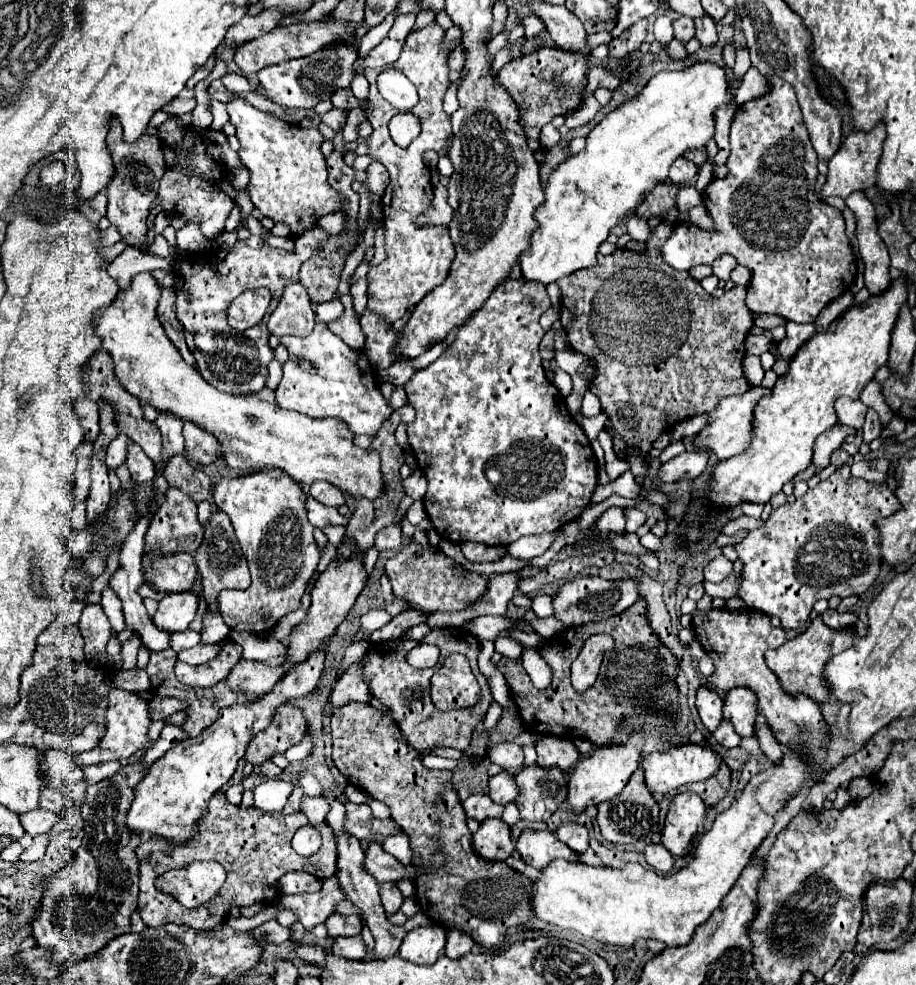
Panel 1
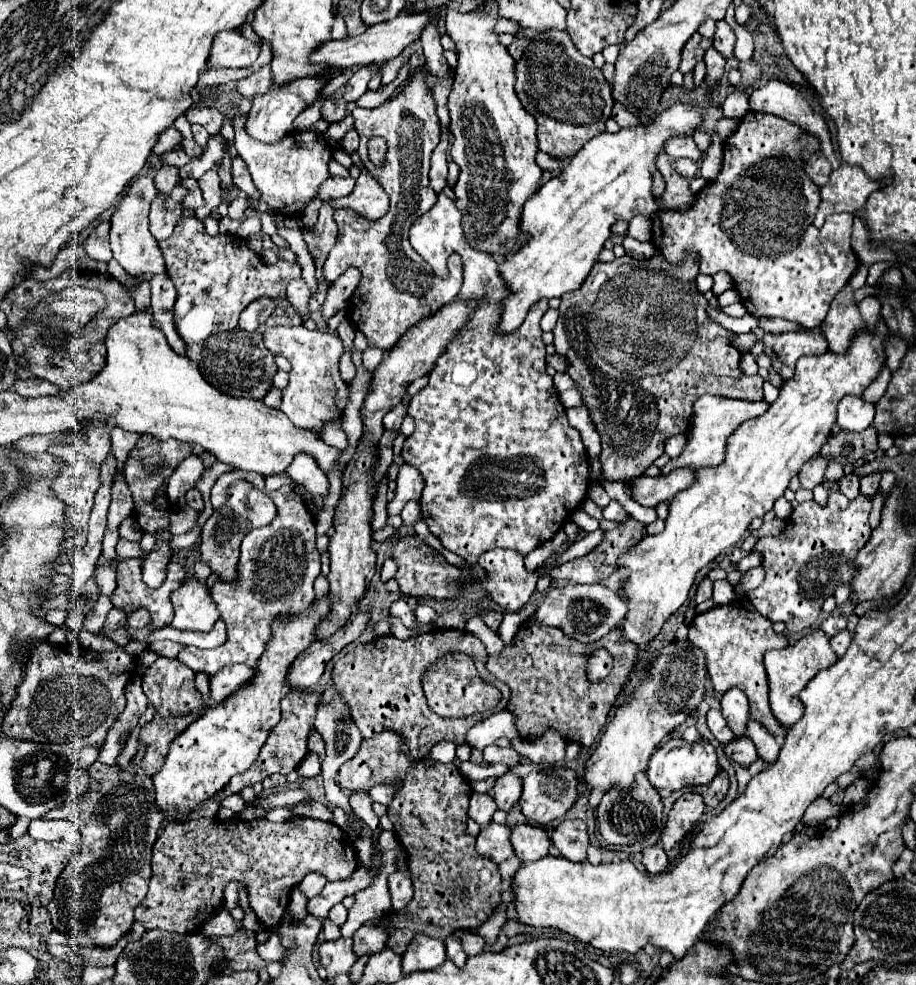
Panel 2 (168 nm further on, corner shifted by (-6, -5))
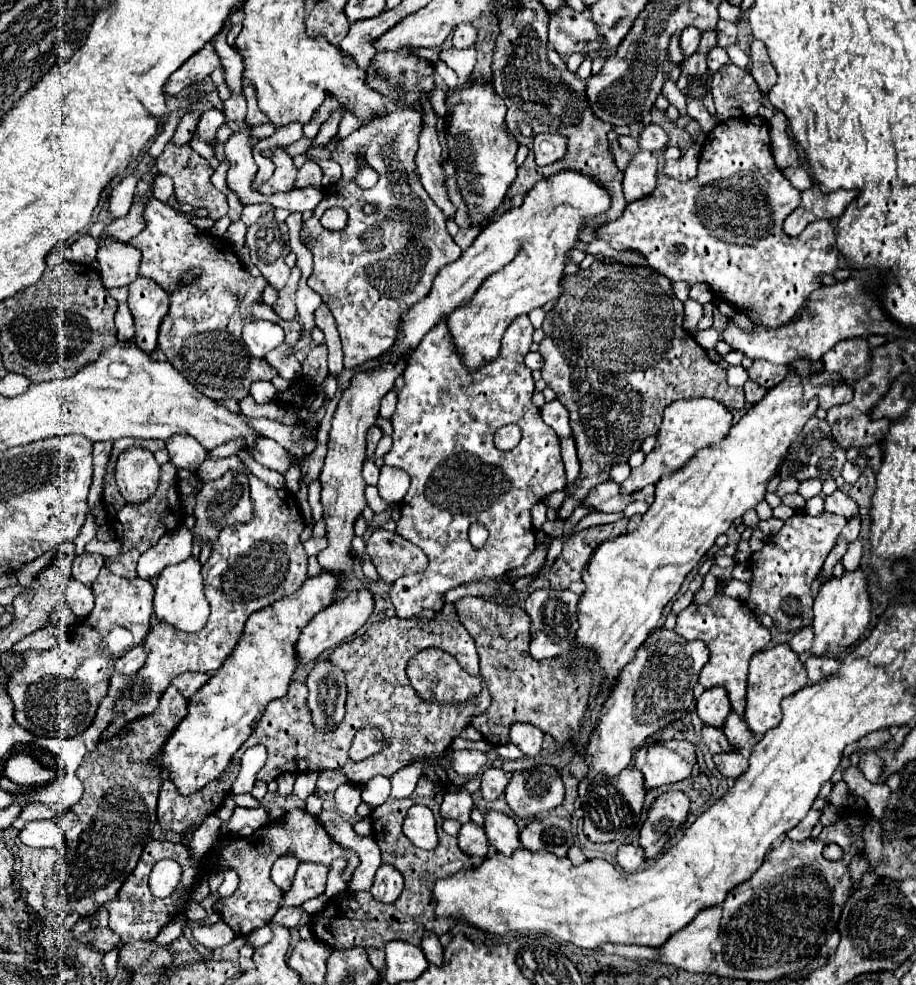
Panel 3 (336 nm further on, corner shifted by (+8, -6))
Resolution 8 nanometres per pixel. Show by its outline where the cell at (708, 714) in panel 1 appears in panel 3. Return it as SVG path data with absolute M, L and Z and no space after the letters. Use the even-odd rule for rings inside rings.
M702 727L702 741L704 745L710 749L710 753L722 753L722 751L734 751L734 747L728 743L728 739L724 739L722 729L716 727Z

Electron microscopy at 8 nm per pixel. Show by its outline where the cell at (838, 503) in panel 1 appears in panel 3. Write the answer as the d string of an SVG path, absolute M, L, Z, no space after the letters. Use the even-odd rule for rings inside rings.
M798 511L790 519L786 519L784 527L750 557L754 579L750 583L750 595L746 603L752 613L756 613L758 617L770 615L778 631L782 633L808 627L812 623L810 585L816 579L822 563L826 561L846 523L848 519L844 519L842 515L832 515L828 511L822 511L818 517Z

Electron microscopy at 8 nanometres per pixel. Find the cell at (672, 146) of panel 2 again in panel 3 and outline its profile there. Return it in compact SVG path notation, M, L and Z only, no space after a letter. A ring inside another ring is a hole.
M648 125L640 135L640 149L644 151L664 151L668 147L668 135L658 125Z

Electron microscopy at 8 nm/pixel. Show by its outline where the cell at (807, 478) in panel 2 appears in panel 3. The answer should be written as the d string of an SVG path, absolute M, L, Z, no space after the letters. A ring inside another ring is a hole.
M782 479L780 485L778 485L776 495L778 497L784 497L786 493L796 493L798 491L798 485L800 485L800 481L796 481L796 479Z

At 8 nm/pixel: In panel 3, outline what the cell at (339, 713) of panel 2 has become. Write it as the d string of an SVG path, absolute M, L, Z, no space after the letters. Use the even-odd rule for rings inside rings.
M318 661L306 679L308 707L314 729L320 733L336 731L344 717L346 683L344 673L330 661Z

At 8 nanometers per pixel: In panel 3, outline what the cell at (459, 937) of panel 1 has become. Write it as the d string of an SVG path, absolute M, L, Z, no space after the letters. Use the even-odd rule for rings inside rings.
M434 931L424 933L424 939L422 939L420 947L422 947L422 951L424 951L424 955L430 963L434 963L438 967L444 965L444 949L442 949L442 945L438 941L438 935Z

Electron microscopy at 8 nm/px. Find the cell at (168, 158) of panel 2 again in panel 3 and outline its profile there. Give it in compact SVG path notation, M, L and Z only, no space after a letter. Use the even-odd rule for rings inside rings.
M168 143L164 153L156 160L156 166L160 173L166 173L172 177L174 183L174 195L178 201L186 201L194 207L208 207L210 209L210 219L220 219L228 213L228 201L226 195L220 193L212 183L210 183L210 175L212 175L212 167L208 165L208 161L204 157L200 157L198 153L192 151L190 145L172 145Z

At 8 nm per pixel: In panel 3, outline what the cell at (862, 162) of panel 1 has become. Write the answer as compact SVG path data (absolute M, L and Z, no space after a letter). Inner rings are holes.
M816 183L802 191L802 203L786 217L784 231L788 235L800 235L808 223L818 219L838 219L844 213L844 207L856 197L856 191L832 191L830 195L824 195Z

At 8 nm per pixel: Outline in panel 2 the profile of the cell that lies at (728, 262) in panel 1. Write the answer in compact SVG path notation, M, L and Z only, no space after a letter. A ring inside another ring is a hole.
M718 272L714 274L714 286L712 286L712 292L714 296L720 296L722 292L726 292L728 288L732 288L732 278L726 274L726 272Z

